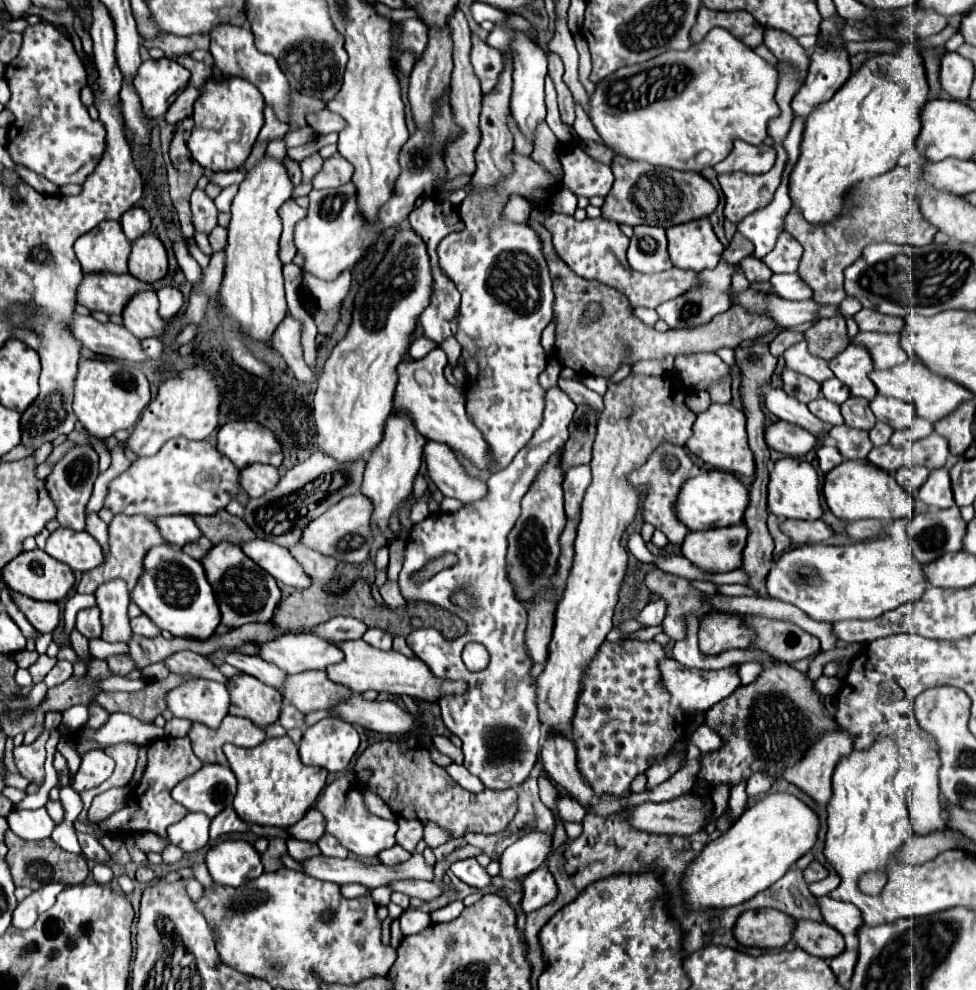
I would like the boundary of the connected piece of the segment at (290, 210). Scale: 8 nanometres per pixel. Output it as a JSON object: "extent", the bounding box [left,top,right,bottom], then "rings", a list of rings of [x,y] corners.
{"extent":[278,199,306,263],"rings":[[[288,199],[280,209],[278,209],[278,215],[282,219],[282,239],[280,239],[280,245],[288,247],[288,263],[294,259],[296,255],[296,249],[294,249],[294,241],[292,241],[292,231],[294,231],[294,225],[306,217],[306,209],[302,209],[300,205],[296,205],[294,199]]]}

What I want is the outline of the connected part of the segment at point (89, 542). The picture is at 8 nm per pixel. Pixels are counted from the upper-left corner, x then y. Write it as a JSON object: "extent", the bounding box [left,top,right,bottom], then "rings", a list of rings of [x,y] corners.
{"extent":[46,527,102,571],"rings":[[[58,527],[46,541],[46,553],[66,563],[72,571],[90,571],[102,563],[100,543],[86,531]]]}

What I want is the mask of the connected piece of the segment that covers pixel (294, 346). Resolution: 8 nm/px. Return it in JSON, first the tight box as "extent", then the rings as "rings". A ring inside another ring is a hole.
{"extent":[274,315,312,381],"rings":[[[288,315],[278,327],[278,333],[274,333],[274,347],[282,357],[286,359],[286,365],[300,381],[312,381],[312,371],[304,361],[304,349],[302,349],[302,321]]]}

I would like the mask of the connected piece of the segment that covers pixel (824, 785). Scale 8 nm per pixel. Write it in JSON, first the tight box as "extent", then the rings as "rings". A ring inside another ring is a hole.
{"extent":[782,729,854,807],"rings":[[[840,729],[838,733],[822,737],[822,741],[818,741],[794,769],[786,769],[782,777],[812,797],[820,807],[826,807],[832,799],[832,773],[840,759],[848,757],[852,751],[854,747],[848,733]]]}

